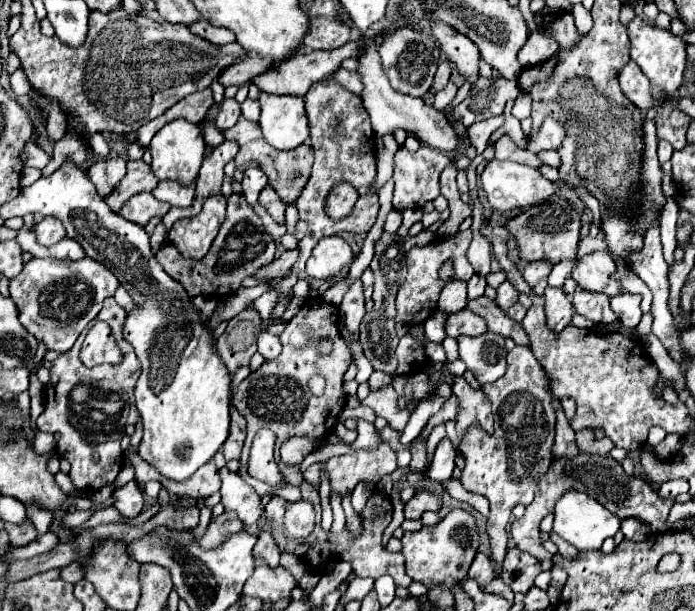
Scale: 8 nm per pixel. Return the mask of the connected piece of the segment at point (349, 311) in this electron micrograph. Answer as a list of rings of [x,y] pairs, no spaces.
[[[357,279],[349,285],[339,309],[345,313],[345,327],[353,333],[359,333],[359,323],[365,315],[365,297],[363,297],[361,279]]]

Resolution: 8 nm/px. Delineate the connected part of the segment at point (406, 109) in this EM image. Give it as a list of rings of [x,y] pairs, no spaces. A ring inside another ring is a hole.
[[[353,33],[353,39],[357,39],[361,43],[361,53],[357,57],[357,73],[361,77],[361,83],[363,83],[363,93],[361,93],[361,99],[363,99],[363,107],[367,109],[369,117],[371,117],[371,125],[373,125],[373,131],[383,137],[387,133],[391,133],[393,129],[405,129],[407,133],[413,133],[421,143],[433,147],[433,149],[439,149],[443,153],[451,153],[451,155],[457,155],[463,151],[463,147],[469,147],[471,141],[469,141],[469,135],[463,133],[463,135],[457,135],[455,129],[451,127],[451,123],[447,121],[447,117],[437,111],[435,107],[429,107],[423,103],[423,99],[417,99],[417,97],[411,97],[411,95],[401,95],[397,93],[391,85],[389,85],[389,79],[381,67],[381,59],[379,59],[379,53],[377,53],[377,45],[371,37],[367,37],[365,33]]]

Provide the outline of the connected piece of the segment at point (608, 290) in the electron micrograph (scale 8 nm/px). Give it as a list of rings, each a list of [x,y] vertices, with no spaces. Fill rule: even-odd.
[[[595,251],[591,255],[585,255],[577,259],[571,277],[577,281],[577,285],[585,291],[605,293],[609,297],[615,297],[623,293],[619,281],[615,279],[615,263],[611,261],[611,255],[607,251]]]

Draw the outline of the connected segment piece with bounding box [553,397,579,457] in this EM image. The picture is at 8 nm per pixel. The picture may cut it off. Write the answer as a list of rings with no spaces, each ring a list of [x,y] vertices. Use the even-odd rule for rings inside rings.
[[[555,397],[553,409],[557,415],[557,425],[555,425],[555,443],[553,443],[553,457],[575,457],[579,449],[575,449],[575,431],[569,425],[569,419],[563,413],[563,407],[559,399]]]

